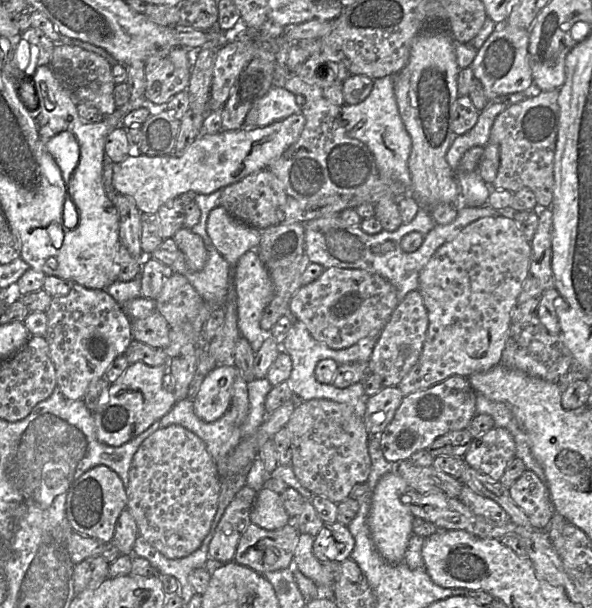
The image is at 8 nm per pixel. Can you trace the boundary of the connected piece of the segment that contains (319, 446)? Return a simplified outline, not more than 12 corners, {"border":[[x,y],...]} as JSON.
{"border":[[297,403],[286,429],[293,472],[338,504],[371,469],[352,406]]}

